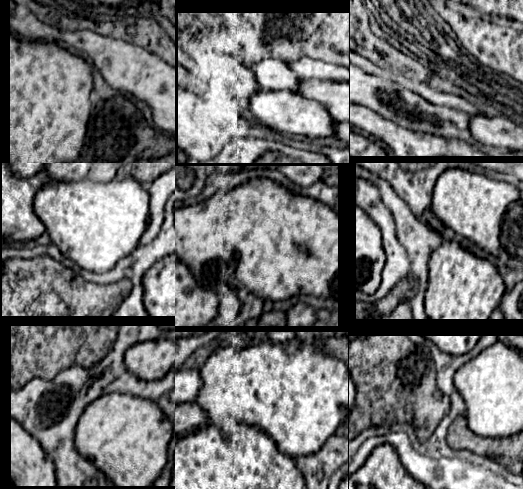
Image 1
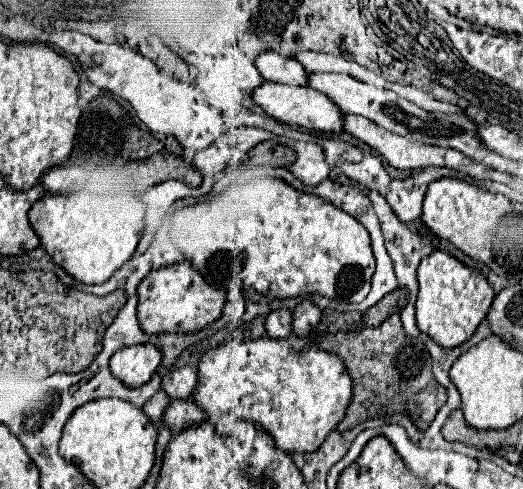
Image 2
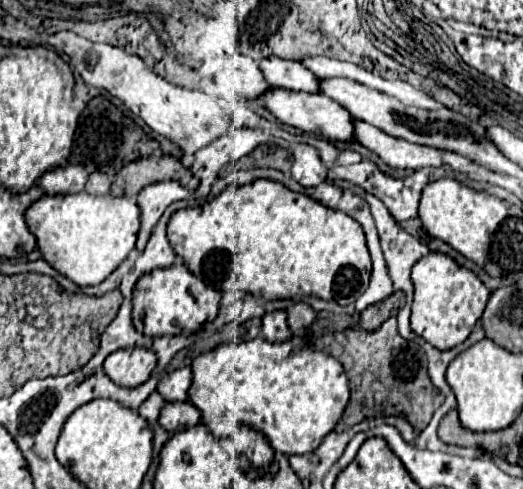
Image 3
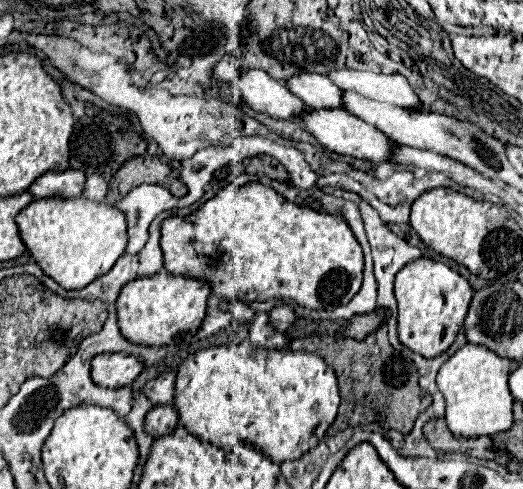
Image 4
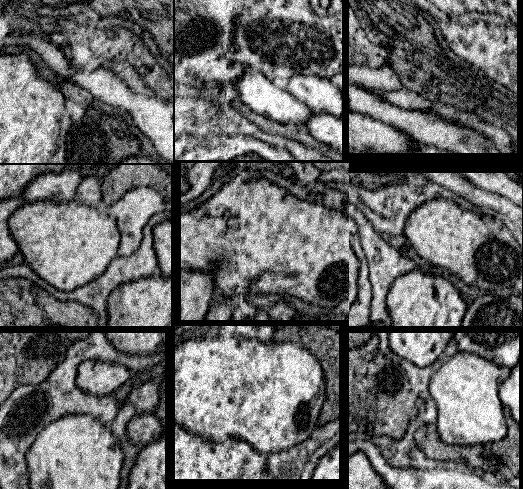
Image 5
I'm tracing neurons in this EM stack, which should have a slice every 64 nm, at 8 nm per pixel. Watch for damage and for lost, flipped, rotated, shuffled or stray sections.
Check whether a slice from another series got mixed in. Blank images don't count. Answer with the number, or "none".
none

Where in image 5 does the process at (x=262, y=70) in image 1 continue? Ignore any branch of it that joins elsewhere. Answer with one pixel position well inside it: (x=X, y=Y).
(x=317, y=94)

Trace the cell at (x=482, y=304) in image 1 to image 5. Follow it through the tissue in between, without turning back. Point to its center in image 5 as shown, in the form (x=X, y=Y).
(x=427, y=311)

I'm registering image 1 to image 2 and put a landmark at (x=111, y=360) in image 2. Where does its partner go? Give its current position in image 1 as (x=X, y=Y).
(x=121, y=357)

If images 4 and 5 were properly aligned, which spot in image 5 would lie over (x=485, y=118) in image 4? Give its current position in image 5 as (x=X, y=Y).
(x=479, y=108)

